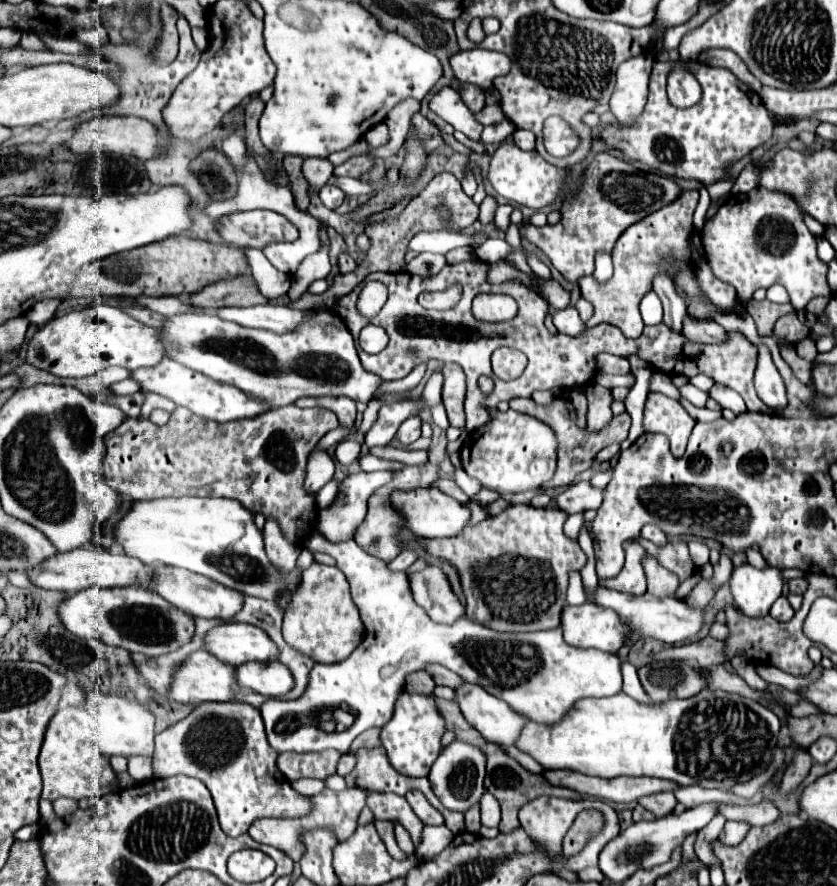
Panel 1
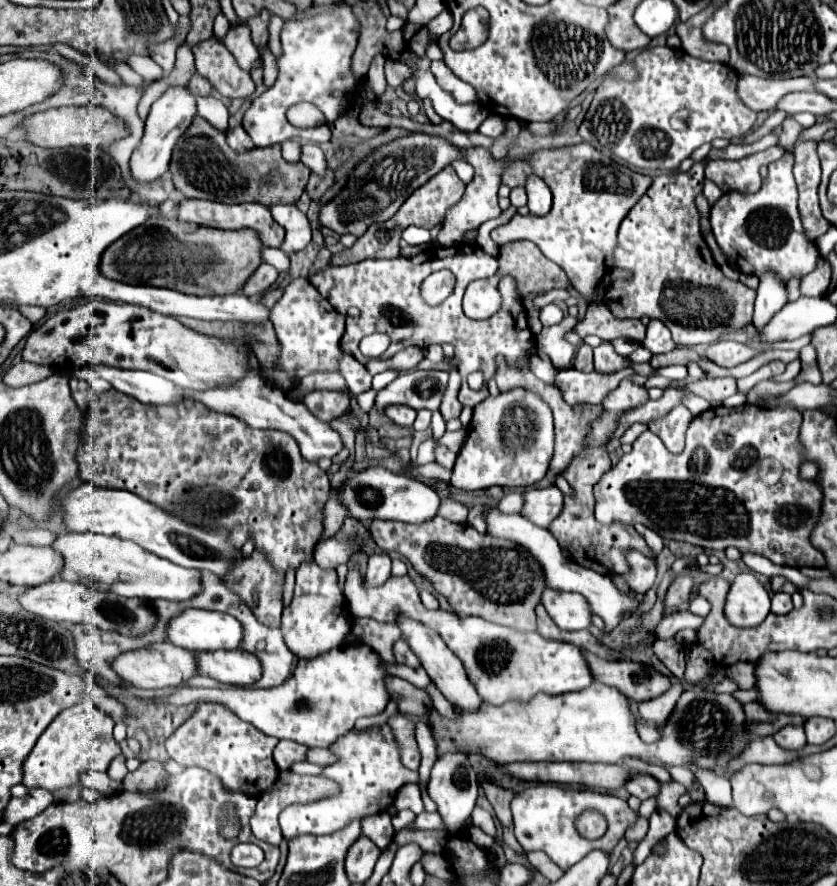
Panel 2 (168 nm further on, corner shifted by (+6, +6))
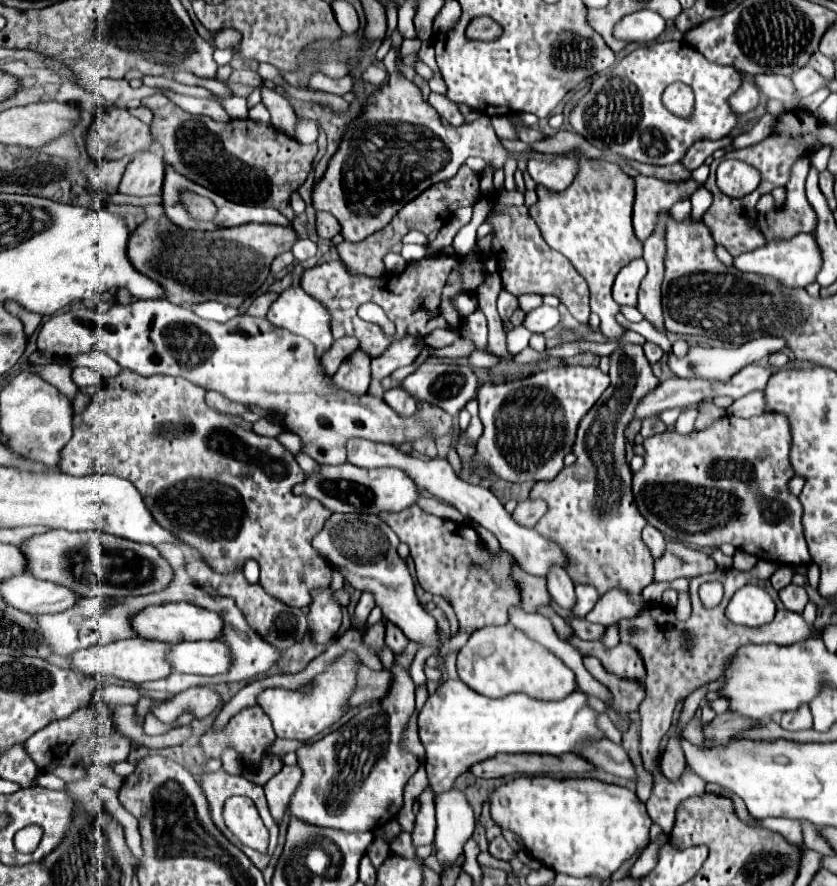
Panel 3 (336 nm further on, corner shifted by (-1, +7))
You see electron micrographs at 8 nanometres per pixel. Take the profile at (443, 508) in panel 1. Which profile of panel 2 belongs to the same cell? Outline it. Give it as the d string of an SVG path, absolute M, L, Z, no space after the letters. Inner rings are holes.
M371 466L363 472L351 472L349 480L341 484L341 500L345 500L349 516L361 522L381 518L381 520L399 520L399 522L417 524L433 518L441 504L439 496L423 482L405 474L395 474L383 466Z

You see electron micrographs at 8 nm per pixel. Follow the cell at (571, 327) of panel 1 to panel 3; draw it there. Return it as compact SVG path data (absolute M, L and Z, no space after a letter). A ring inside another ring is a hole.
M548 305L536 307L524 319L526 329L530 329L532 333L546 333L546 331L554 329L558 323L560 323L560 311L556 307L548 307Z

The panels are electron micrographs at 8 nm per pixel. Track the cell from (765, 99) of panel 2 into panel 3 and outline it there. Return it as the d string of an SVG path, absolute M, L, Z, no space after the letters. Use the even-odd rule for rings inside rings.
M742 77L742 85L732 95L730 103L732 103L732 109L736 113L748 113L748 111L756 109L758 103L760 103L760 89L756 87L756 81L748 79L748 77Z

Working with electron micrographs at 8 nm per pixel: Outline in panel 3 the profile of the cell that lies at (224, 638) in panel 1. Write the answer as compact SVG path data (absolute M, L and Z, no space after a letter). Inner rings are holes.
M166 603L160 607L148 607L132 619L132 627L140 637L150 637L164 643L182 643L182 641L202 641L202 639L220 639L224 631L224 621L216 611L192 603Z

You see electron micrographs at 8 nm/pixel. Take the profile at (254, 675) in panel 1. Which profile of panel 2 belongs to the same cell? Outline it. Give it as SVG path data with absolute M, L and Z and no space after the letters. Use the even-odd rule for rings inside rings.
M241 648L229 652L197 652L197 664L197 674L231 686L247 686L261 678L259 660Z

